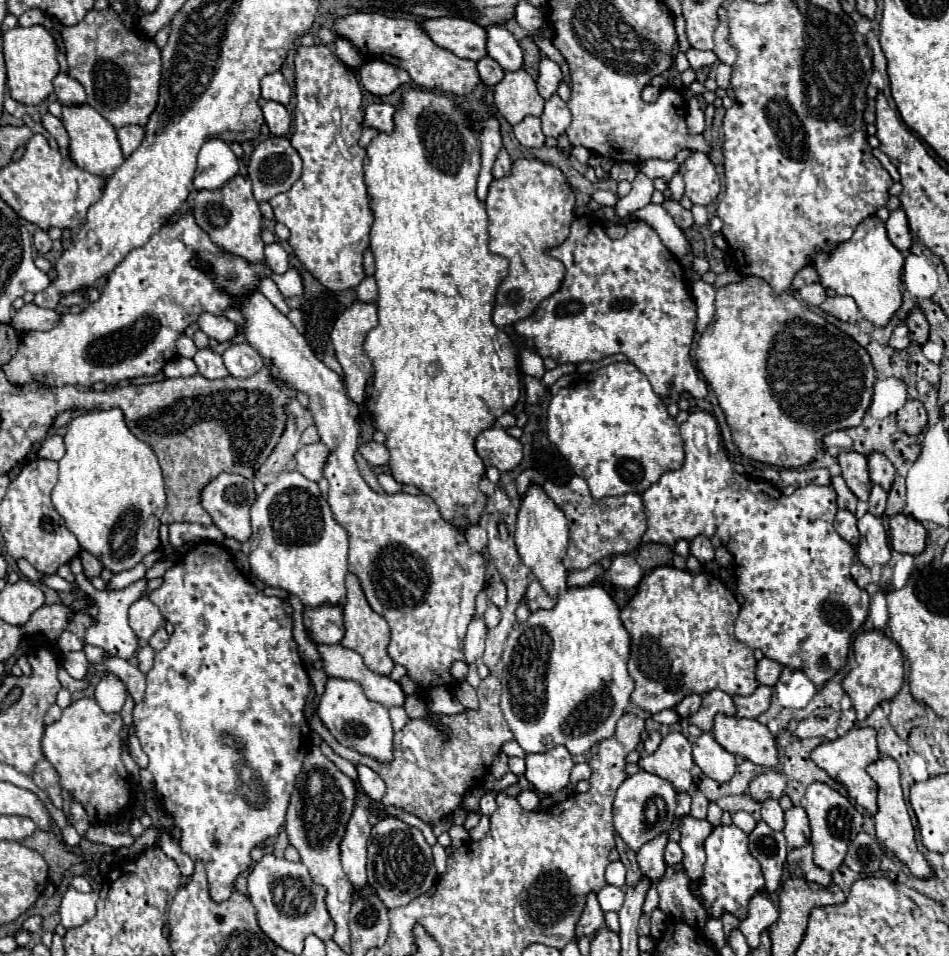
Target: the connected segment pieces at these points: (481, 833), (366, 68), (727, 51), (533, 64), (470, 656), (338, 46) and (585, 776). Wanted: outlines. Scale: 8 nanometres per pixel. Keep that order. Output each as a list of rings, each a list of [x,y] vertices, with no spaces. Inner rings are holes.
[[[481,816],[481,822],[479,822],[471,832],[469,832],[471,838],[473,838],[473,840],[481,840],[481,838],[485,838],[485,834],[489,832],[489,826],[491,826],[489,816]]]
[[[371,60],[359,68],[359,80],[371,94],[387,96],[399,86],[411,82],[411,76],[393,64],[387,64],[383,60]]]
[[[725,8],[719,10],[719,20],[721,20],[721,24],[715,30],[715,48],[713,48],[713,52],[717,54],[717,58],[723,64],[729,64],[731,66],[737,60],[737,50],[727,40],[729,28],[727,28],[727,12],[725,12]]]
[[[527,36],[527,38],[521,40],[521,48],[523,48],[523,58],[525,58],[523,68],[525,68],[533,78],[537,78],[537,64],[539,64],[539,60],[541,60],[541,50],[537,48],[537,44],[533,42],[531,36]]]
[[[481,618],[471,620],[467,634],[465,634],[465,646],[463,646],[467,664],[475,664],[481,658],[481,654],[485,650],[485,636],[487,636],[487,628],[485,628],[483,620]]]
[[[337,38],[335,40],[335,54],[341,62],[345,62],[351,68],[359,68],[361,66],[361,56],[359,52],[353,48],[353,44],[349,44],[349,40],[345,38]]]
[[[585,762],[575,764],[573,770],[571,770],[571,778],[569,778],[569,786],[567,786],[567,790],[569,790],[571,794],[575,794],[575,790],[577,790],[577,782],[581,782],[581,780],[589,780],[589,776],[591,776],[591,768],[589,768],[589,764],[585,764]]]

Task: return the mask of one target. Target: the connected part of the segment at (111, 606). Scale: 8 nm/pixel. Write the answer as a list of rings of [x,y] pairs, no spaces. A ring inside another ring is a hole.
[[[75,578],[75,582],[81,586],[81,590],[85,594],[93,596],[93,600],[95,600],[95,604],[99,608],[99,614],[95,616],[93,624],[85,630],[85,644],[103,648],[107,656],[117,656],[117,658],[129,660],[135,654],[135,650],[139,648],[139,638],[137,638],[137,634],[131,630],[131,626],[127,622],[127,610],[129,610],[129,606],[133,602],[137,602],[143,596],[143,592],[147,588],[147,578],[141,578],[141,580],[137,580],[135,584],[131,584],[131,586],[123,588],[123,590],[107,590],[107,592],[101,592],[101,590],[93,588],[87,578]]]

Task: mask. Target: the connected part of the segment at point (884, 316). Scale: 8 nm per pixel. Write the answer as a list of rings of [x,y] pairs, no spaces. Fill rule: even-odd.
[[[879,216],[865,218],[851,240],[837,246],[831,256],[817,254],[813,256],[813,266],[821,274],[821,284],[825,288],[835,290],[839,296],[851,296],[859,312],[865,320],[873,326],[887,326],[891,316],[901,308],[903,294],[901,294],[901,270],[903,270],[903,254],[891,244],[885,232],[885,222]]]

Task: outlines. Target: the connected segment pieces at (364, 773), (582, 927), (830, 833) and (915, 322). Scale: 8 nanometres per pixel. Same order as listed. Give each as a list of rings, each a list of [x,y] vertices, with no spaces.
[[[363,764],[357,766],[357,772],[359,772],[361,786],[369,794],[369,798],[381,800],[385,796],[385,782],[383,782],[383,778],[375,770],[371,770],[369,766],[363,766]]]
[[[589,892],[587,896],[587,904],[585,904],[585,910],[577,922],[577,928],[575,928],[575,936],[591,936],[595,934],[597,930],[601,930],[605,926],[605,912],[601,910],[599,902],[597,902],[597,894],[595,892]]]
[[[823,782],[809,784],[809,788],[805,792],[805,800],[807,800],[805,812],[809,816],[811,832],[813,832],[811,844],[815,848],[815,864],[819,868],[823,868],[825,872],[835,872],[843,864],[849,842],[861,832],[863,818],[845,796],[841,796],[837,790],[833,790],[831,786],[827,786]]]
[[[915,308],[913,312],[909,312],[907,316],[907,328],[909,328],[909,336],[911,336],[911,342],[915,344],[925,344],[929,340],[929,324],[923,316],[923,312],[919,308]]]

